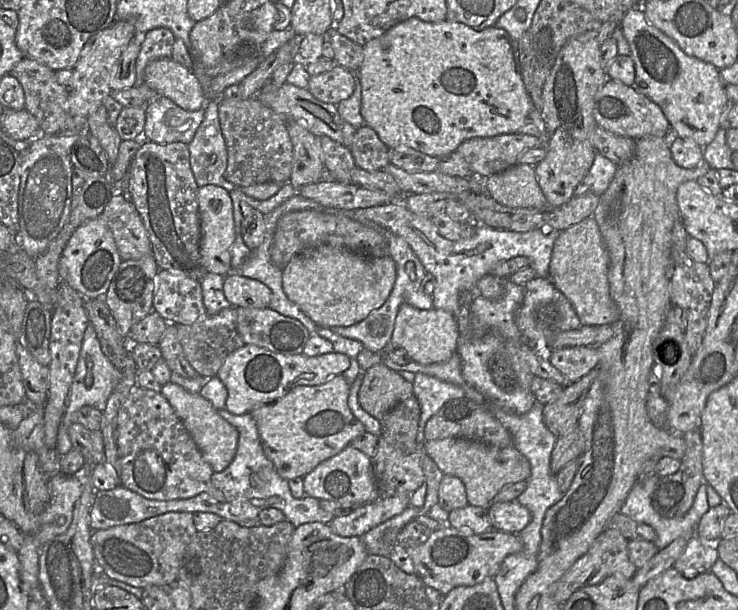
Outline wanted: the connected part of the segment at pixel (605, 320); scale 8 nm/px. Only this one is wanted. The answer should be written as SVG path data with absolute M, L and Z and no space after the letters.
M593 217L560 231L552 248L547 278L572 303L582 326L611 325L619 318L610 295L609 255Z

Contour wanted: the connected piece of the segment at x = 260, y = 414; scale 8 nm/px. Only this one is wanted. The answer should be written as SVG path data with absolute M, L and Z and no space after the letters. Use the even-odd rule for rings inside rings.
M338 375L321 385L295 386L278 401L250 412L256 422L264 454L283 479L303 478L365 432L364 425L348 406L350 387L344 376Z

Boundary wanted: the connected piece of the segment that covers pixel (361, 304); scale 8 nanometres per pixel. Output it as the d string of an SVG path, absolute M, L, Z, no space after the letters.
M320 245L294 256L282 269L283 290L316 325L346 327L365 319L388 299L396 279L396 263L389 254L366 256Z

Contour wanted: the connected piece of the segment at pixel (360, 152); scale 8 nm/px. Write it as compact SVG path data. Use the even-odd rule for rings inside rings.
M367 124L356 128L349 149L357 168L378 171L390 164L389 148Z

